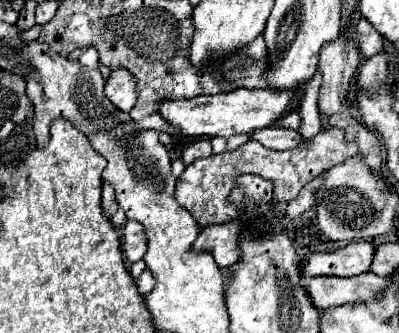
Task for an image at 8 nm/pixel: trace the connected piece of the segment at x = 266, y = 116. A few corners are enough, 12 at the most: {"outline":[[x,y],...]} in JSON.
{"outline":[[233,89],[159,103],[181,135],[253,133],[291,91]]}

